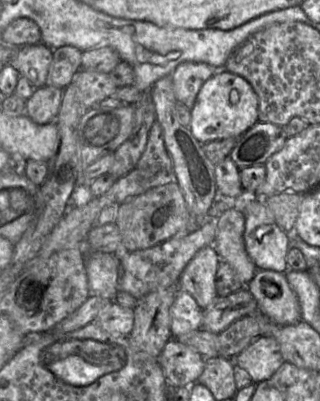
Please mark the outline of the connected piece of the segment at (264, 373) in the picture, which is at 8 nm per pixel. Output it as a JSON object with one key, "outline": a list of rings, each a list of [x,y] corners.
{"outline":[[[271,336],[258,337],[233,360],[249,374],[253,384],[270,379],[285,362],[279,344]]]}

